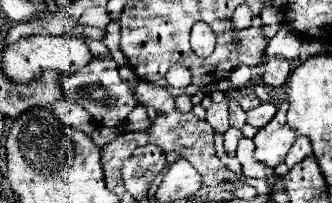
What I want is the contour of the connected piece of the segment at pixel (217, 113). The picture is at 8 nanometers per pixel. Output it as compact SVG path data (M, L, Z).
M226 102L212 104L206 112L206 122L214 128L214 132L224 134L228 130L228 104Z

